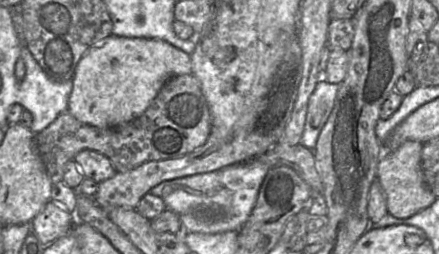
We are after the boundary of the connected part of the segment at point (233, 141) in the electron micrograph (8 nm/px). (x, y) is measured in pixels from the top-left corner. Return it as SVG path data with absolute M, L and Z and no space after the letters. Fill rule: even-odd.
M298 35L288 45L273 77L269 92L254 112L252 122L246 127L227 130L211 127L206 143L195 151L178 158L149 161L126 172L116 174L100 183L94 200L102 208L121 206L136 208L141 198L161 182L181 177L213 172L221 168L252 160L277 146L292 113L301 79L302 50Z

